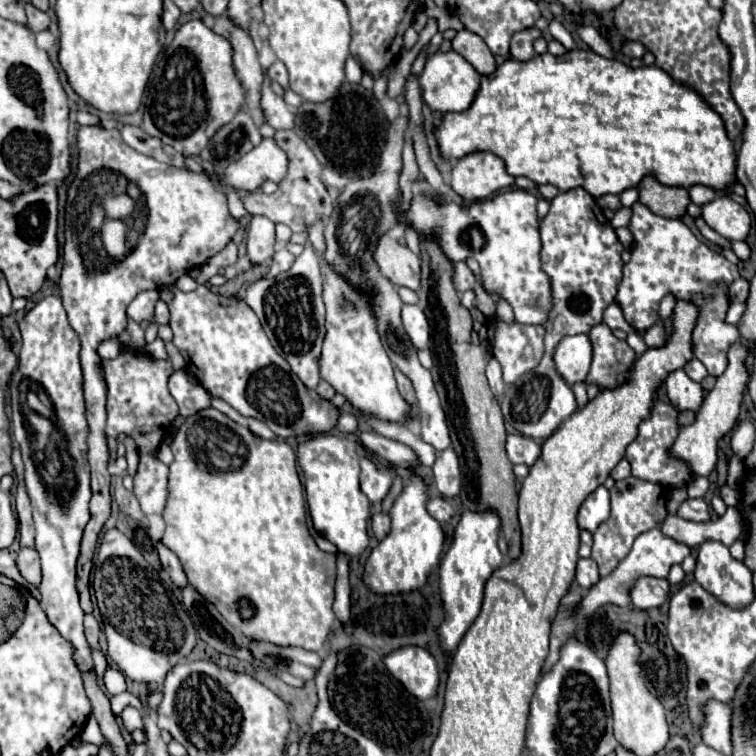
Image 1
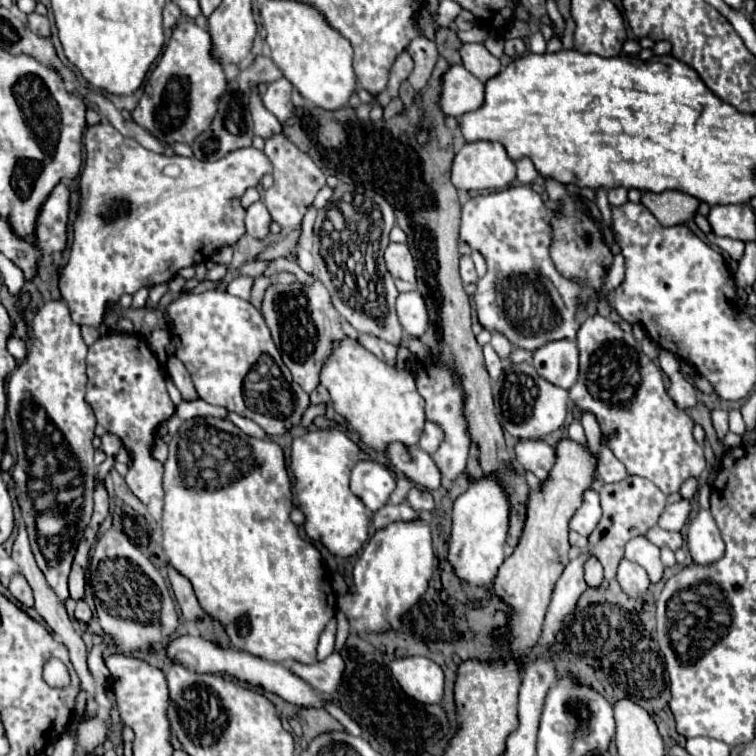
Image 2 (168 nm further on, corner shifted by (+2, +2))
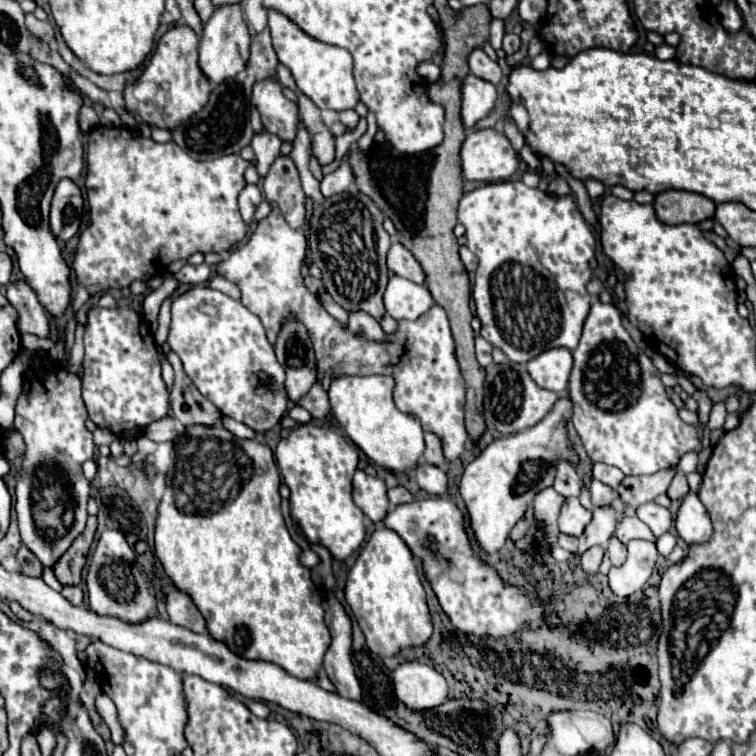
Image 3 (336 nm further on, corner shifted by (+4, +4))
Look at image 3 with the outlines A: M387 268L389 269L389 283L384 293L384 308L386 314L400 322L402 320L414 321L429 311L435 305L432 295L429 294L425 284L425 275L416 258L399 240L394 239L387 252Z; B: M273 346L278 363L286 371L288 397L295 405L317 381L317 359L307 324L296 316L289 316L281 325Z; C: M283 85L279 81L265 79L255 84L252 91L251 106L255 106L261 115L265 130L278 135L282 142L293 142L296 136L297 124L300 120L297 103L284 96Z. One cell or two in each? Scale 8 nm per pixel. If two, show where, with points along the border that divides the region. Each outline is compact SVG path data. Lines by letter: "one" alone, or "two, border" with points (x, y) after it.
A: two, border (390, 275), (397, 274), (400, 277), (424, 284)
B: one
C: one

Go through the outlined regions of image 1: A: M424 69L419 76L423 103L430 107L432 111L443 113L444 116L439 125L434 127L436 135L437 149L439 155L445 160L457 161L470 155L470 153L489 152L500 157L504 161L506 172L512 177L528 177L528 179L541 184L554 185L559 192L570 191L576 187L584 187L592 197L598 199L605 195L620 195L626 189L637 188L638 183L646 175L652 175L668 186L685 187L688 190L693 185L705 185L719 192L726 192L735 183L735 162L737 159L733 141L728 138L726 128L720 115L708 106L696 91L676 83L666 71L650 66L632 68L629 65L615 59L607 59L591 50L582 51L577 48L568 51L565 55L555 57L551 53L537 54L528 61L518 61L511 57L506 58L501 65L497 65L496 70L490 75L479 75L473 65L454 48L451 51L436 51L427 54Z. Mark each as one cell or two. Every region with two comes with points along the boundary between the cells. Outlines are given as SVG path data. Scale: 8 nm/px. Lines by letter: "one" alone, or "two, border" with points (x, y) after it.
A: two, border (480, 76), (478, 87), (469, 105), (461, 111), (448, 111), (444, 114)

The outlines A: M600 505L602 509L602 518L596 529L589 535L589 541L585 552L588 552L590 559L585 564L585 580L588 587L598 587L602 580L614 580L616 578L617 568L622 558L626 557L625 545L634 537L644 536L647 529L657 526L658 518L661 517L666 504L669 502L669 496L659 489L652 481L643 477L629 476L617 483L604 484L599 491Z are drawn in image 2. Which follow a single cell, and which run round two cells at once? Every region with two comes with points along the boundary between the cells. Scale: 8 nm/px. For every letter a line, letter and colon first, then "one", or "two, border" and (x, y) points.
A: two, border (591, 556), (593, 555), (599, 561), (602, 567), (603, 578)

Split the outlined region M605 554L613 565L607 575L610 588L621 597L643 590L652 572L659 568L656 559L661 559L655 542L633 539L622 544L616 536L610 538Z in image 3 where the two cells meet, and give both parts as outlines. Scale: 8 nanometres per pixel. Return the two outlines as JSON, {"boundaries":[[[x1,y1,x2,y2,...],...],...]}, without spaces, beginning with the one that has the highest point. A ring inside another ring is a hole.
{"boundaries":[[[613,536,610,538,605,554,608,554,613,567,618,568,624,565,627,559,627,544,622,544,616,536]],[[640,539,629,541,627,544,627,559,624,565,618,568,612,566,607,575,610,588,621,597,627,597,630,594,643,590,647,586,652,572,659,568,659,565,656,564,656,559,660,560,661,557,658,554,655,542]]]}

